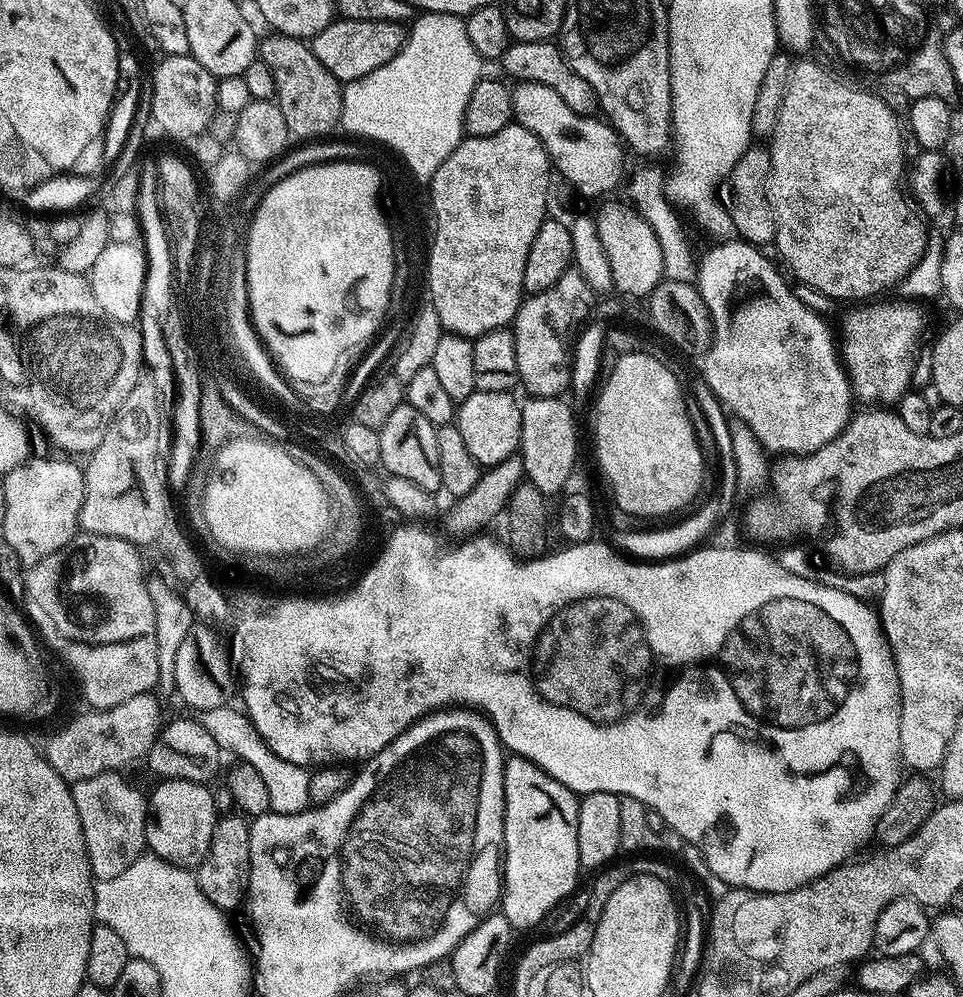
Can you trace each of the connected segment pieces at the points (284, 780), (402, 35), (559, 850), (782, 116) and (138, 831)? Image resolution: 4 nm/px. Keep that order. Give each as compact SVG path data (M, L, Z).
M225 706L215 708L203 713L202 723L206 730L218 742L222 750L233 752L243 763L254 766L258 774L262 774L262 782L266 782L266 791L270 794L272 803L271 811L274 812L302 812L310 804L310 772L309 769L298 766L294 762L286 762L286 758L278 758L270 746L258 734L258 730L253 726L252 719L248 717L239 707Z
M337 18L326 30L312 37L310 47L312 53L334 74L334 78L341 82L357 80L369 76L378 66L390 62L398 54L406 39L405 25L394 22L354 22Z
M509 755L504 761L504 858L502 861L502 914L512 924L513 929L532 928L540 924L576 888L576 879L582 875L580 851L578 850L578 810L580 800L565 784L546 774L534 762L521 756Z
M800 58L795 61L792 65L792 73L790 74L790 86L786 86L786 98L782 98L782 110L778 110L778 126L775 130L772 131L770 137L770 151L772 153L772 173L770 174L770 178L768 179L768 200L772 204L772 213L776 215L776 238L774 241L774 248L777 248L780 251L780 256L782 259L788 263L788 268L793 272L795 279L799 281L799 283L805 284L806 286L813 288L816 291L820 291L822 294L829 296L830 299L835 302L841 302L841 300L862 300L858 302L868 302L871 296L876 296L879 292L884 292L887 288L895 289L897 285L904 280L908 273L911 272L911 268L922 258L922 254L924 252L924 247L927 244L928 232L926 231L926 227L924 228L925 221L921 219L919 215L914 211L913 205L909 203L906 199L904 201L904 196L900 193L900 184L902 188L902 177L906 172L906 159L903 156L903 140L904 137L902 135L902 120L901 117L897 116L895 112L893 112L892 107L885 102L883 95L877 94L875 96L872 92L867 92L864 88L855 88L852 84L847 84L844 80L839 80L836 76L831 76L830 73L827 72L826 69L823 68L820 64L815 64L812 60L804 60L808 58Z
M119 771L107 772L94 778L77 780L71 785L74 806L78 806L78 818L82 822L82 834L96 880L123 874L146 852L144 835L148 821L148 802L145 793L140 793L130 781L120 776L123 775Z

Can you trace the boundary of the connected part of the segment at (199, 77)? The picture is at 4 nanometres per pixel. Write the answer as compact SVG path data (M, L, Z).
M190 54L187 56L172 55L164 56L161 63L151 75L154 88L153 108L151 119L172 138L187 142L197 138L199 134L207 131L207 126L218 110L217 102L217 77L212 76L208 70Z

